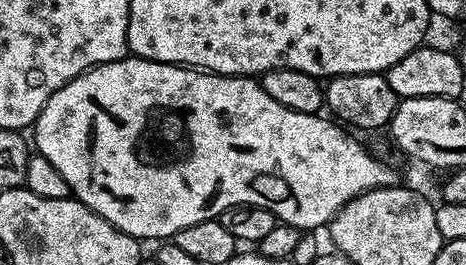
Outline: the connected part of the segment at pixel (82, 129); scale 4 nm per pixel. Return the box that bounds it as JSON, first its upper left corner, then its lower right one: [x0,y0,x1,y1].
[33,57,400,241]

